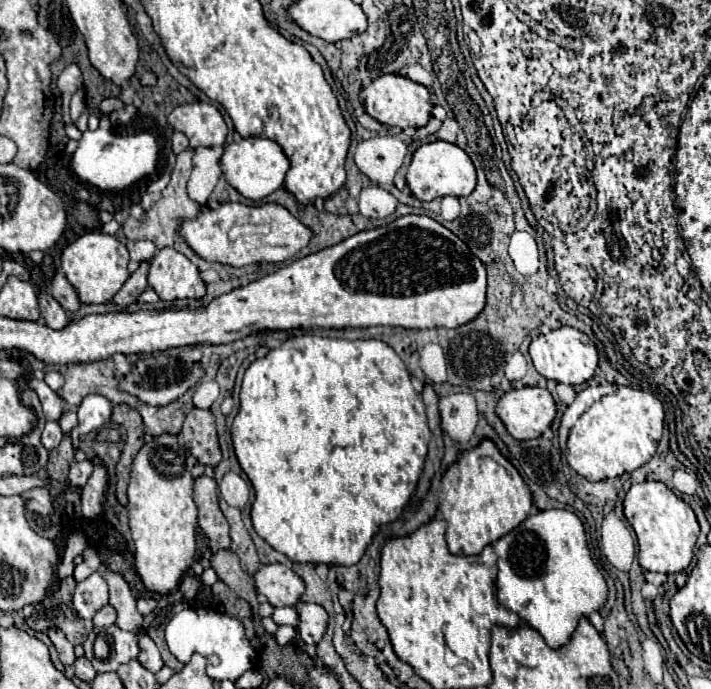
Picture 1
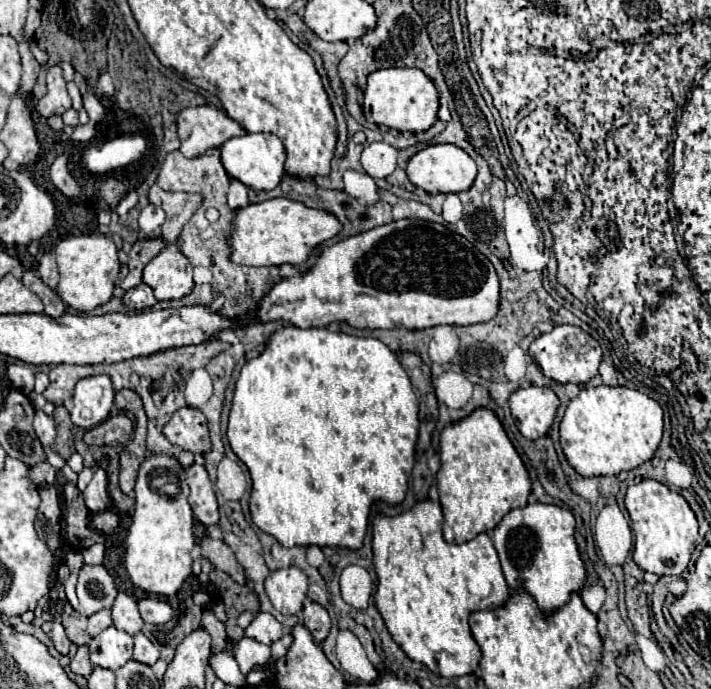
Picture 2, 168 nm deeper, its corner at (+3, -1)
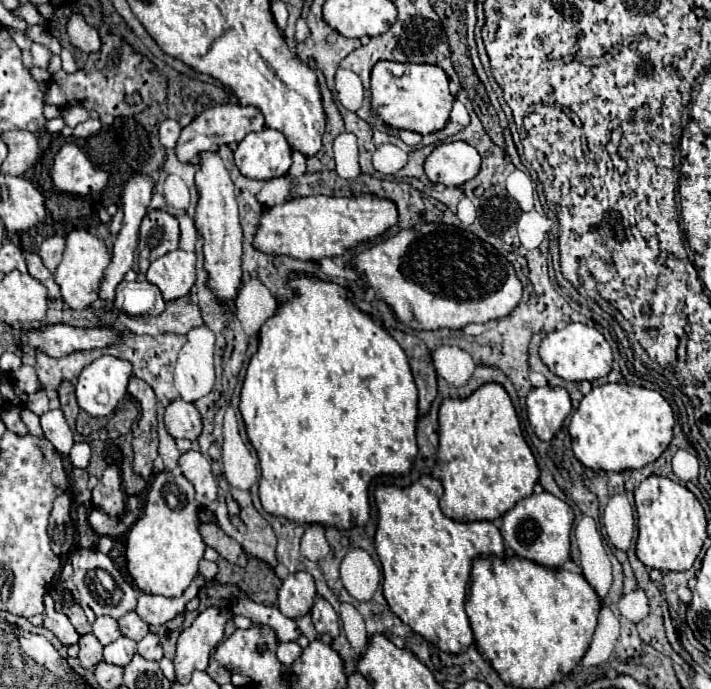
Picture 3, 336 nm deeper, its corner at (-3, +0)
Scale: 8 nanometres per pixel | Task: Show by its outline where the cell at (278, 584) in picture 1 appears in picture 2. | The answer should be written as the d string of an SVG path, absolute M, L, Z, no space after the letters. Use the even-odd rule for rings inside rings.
M295 566L281 568L269 574L265 580L265 590L275 610L281 614L297 614L301 612L307 596L307 576Z

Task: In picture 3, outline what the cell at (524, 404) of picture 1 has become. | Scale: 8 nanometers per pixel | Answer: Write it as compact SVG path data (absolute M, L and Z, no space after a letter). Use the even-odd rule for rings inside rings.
M545 385L531 389L527 395L527 417L531 429L543 441L551 441L555 437L569 411L571 399L563 387Z

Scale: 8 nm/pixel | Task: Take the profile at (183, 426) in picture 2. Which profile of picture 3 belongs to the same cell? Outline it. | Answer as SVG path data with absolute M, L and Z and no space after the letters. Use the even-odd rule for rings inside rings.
M183 399L171 401L165 409L165 427L175 439L189 439L197 443L203 423L201 423L201 413L193 403L187 403Z

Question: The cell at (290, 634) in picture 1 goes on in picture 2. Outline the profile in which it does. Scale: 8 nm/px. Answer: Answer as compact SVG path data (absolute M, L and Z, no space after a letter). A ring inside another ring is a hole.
M285 634L283 638L279 638L277 642L273 642L271 644L271 652L273 652L273 658L271 658L271 662L268 662L263 666L264 670L267 670L275 664L275 660L279 660L279 658L283 658L285 654L287 654L287 650L289 650L289 646L291 646L291 642L293 642L293 636L291 634Z

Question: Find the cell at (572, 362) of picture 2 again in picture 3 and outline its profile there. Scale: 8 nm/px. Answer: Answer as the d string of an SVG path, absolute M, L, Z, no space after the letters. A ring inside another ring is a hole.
M569 323L563 329L557 329L549 333L539 347L539 357L541 361L549 367L551 373L565 381L595 381L601 377L607 377L611 371L611 345L605 341L605 337L589 325L583 323Z

